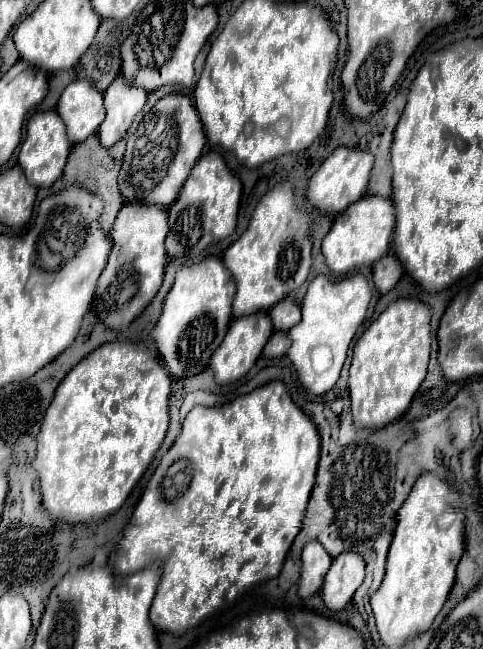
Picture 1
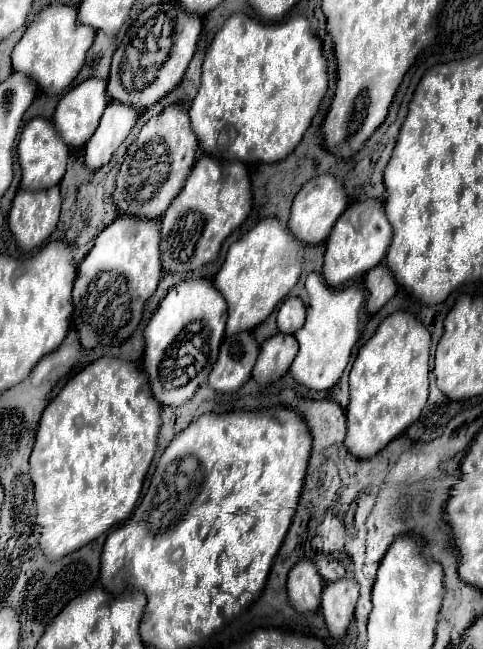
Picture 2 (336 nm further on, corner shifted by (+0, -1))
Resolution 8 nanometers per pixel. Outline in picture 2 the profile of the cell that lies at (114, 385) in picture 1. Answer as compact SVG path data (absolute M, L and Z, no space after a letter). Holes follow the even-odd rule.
M102 357L84 367L48 403L30 455L30 479L34 483L38 519L44 519L44 527L52 529L48 531L48 537L40 541L40 549L50 561L82 549L110 527L132 515L144 477L156 453L156 439L162 423L160 413L162 405L152 397L144 371L136 363L116 357Z

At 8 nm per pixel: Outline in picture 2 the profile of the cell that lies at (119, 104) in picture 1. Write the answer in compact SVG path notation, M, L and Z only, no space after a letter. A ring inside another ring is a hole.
M118 101L108 103L96 133L90 137L90 141L84 147L84 151L86 151L84 163L88 169L96 171L110 161L112 153L120 147L120 143L132 131L138 115L140 115L140 111L130 105L124 105Z

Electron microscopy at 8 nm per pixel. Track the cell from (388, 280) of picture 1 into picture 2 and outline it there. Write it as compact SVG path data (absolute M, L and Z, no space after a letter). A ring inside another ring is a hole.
M380 263L366 273L366 289L370 293L366 301L366 311L370 315L378 313L396 293L396 281L388 269L388 265Z

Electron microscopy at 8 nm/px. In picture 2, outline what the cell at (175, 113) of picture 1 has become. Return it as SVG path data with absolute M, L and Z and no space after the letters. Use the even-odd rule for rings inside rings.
M174 103L166 107L160 115L152 117L136 141L128 147L124 163L116 177L116 191L112 193L114 205L124 215L160 219L172 199L184 187L184 181L196 161L198 141L190 127L190 117L184 105ZM136 207L136 209L134 209Z

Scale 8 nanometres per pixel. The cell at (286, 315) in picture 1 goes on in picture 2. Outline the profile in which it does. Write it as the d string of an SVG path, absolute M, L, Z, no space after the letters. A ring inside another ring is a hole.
M288 297L278 309L278 329L282 333L296 333L306 321L306 307L300 297Z

